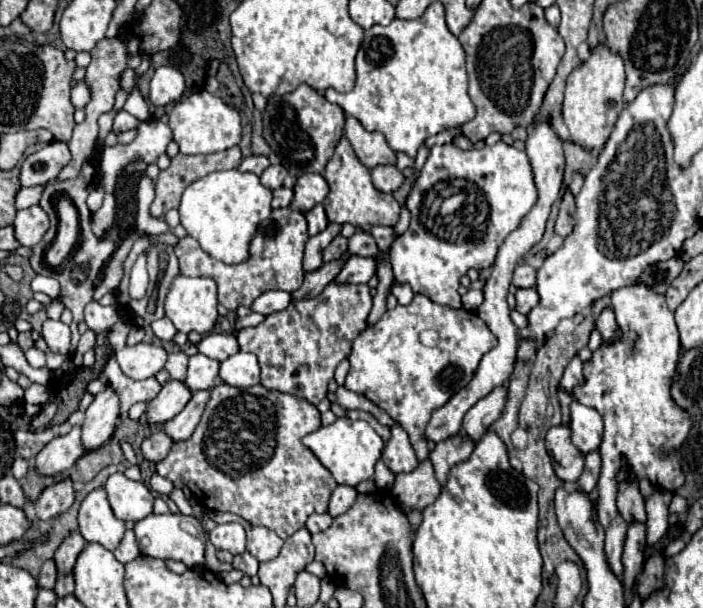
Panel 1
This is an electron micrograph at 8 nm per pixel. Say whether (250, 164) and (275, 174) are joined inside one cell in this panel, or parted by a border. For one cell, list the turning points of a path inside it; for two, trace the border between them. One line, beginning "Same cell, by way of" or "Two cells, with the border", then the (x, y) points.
Two cells, with the border (259, 176), (262, 175), (262, 173), (273, 162)

